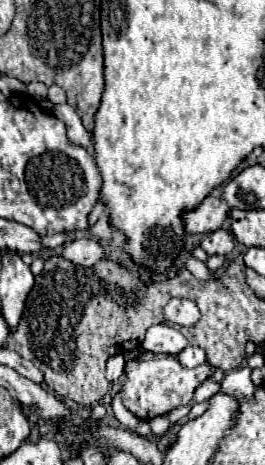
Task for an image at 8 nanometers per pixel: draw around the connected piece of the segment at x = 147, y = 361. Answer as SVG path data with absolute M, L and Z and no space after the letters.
M153 356L153 358L133 358L125 364L125 380L121 384L123 406L137 414L141 420L151 420L159 414L167 414L177 406L189 404L195 388L213 374L209 364L201 364L197 368L183 368L177 364L175 356Z

